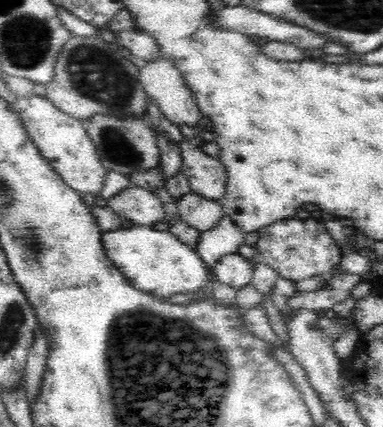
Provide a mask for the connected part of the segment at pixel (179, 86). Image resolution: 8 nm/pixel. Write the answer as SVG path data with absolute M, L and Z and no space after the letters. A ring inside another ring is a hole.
M163 59L140 64L140 83L146 96L154 102L162 113L175 124L189 125L204 130L198 125L203 115L185 84L183 73L173 61Z

